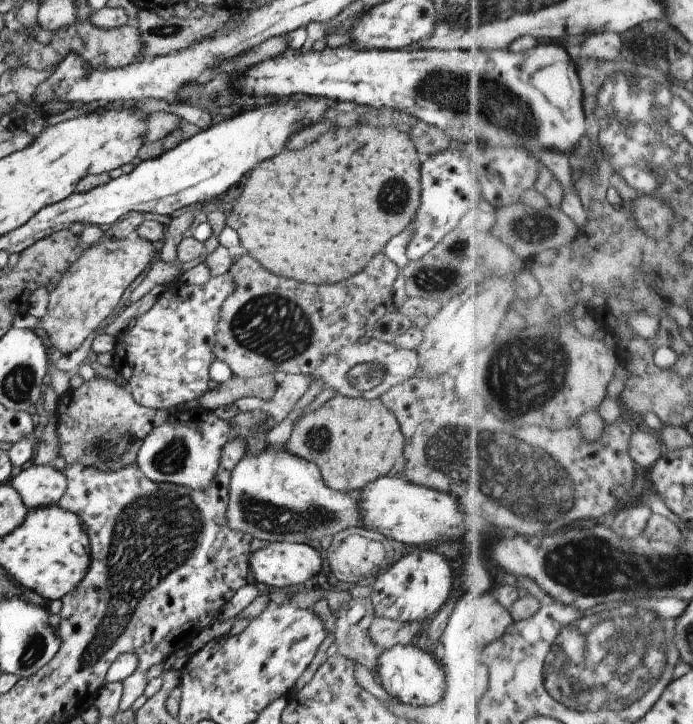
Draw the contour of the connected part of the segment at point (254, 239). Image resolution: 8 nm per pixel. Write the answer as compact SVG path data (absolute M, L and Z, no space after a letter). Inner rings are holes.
M361 122L353 127L338 127L337 130L328 130L305 148L284 149L278 156L260 162L250 172L242 193L230 205L230 214L226 218L226 225L231 226L238 232L239 244L246 248L247 254L250 254L258 264L262 264L266 270L276 274L276 276L294 278L298 282L310 282L310 284L316 285L336 284L336 282L348 280L350 276L358 274L370 262L370 258L374 254L383 252L386 243L393 236L410 227L420 207L421 162L416 153L417 147L413 143L413 139L407 133L397 129L376 127L369 122Z

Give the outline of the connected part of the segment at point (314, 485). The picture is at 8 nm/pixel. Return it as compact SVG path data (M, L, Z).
M269 445L258 454L245 454L234 467L229 487L226 522L232 530L251 534L257 544L308 544L312 540L322 540L324 536L337 538L348 528L364 526L360 516L360 491L338 492L328 488L316 464L279 447Z

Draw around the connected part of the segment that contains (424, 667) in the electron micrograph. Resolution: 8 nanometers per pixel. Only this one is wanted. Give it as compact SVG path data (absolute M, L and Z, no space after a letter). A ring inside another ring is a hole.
M416 644L396 645L385 650L378 658L376 680L390 696L410 706L423 707L438 702L446 690L446 676L433 655L416 647Z

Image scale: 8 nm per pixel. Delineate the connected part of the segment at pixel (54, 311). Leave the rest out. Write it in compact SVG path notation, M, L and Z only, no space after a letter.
M137 233L124 239L105 236L94 246L87 248L76 262L70 264L70 268L66 270L66 274L62 276L58 286L49 292L48 310L46 310L46 316L40 319L40 326L48 334L50 344L56 348L56 355L72 354L74 350L82 346L84 340L94 330L107 323L106 318L118 306L123 305L122 296L125 290L152 262L157 250L159 250L159 245L141 238Z

